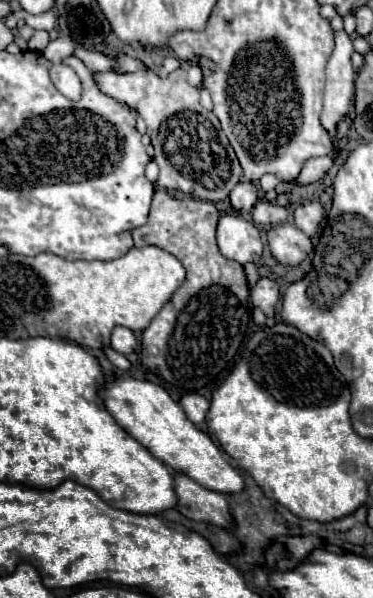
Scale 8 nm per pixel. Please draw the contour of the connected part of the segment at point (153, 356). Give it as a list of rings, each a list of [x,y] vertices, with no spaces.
[[[159,188],[153,196],[147,224],[133,230],[135,246],[155,244],[171,252],[187,270],[185,282],[141,336],[145,366],[185,392],[197,392],[225,372],[251,320],[249,284],[243,266],[221,256],[215,242],[217,220],[219,210],[213,202],[195,196],[177,200]]]

